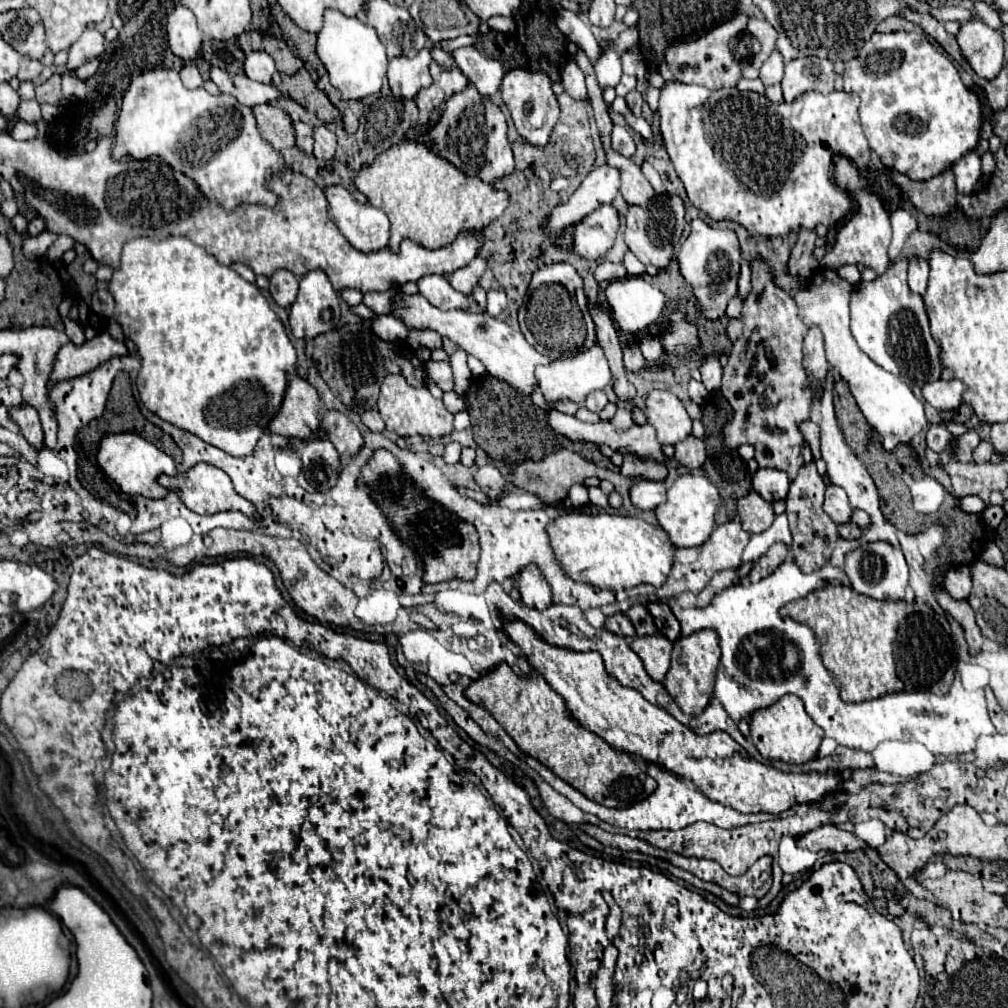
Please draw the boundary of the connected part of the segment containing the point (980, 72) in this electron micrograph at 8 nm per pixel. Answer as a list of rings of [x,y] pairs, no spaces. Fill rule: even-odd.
[[[973,18],[961,24],[957,34],[961,54],[967,58],[979,78],[993,80],[1001,72],[1003,60],[1003,38],[997,30],[987,26],[983,20]]]

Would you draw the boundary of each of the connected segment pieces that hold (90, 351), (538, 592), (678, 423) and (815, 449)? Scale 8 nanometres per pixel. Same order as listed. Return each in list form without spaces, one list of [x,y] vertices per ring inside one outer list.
[[[107,332],[95,336],[93,340],[87,340],[83,346],[65,344],[57,354],[57,362],[53,366],[49,386],[53,386],[53,382],[57,380],[87,374],[89,370],[95,370],[101,362],[113,356],[125,356],[125,354],[127,354],[125,344],[111,338],[111,334]]]
[[[527,566],[519,574],[517,584],[519,584],[517,588],[521,592],[521,602],[527,608],[545,610],[547,606],[551,606],[551,590],[535,566]]]
[[[653,390],[647,396],[645,416],[663,446],[673,446],[691,434],[691,418],[681,400],[669,390]]]
[[[809,420],[809,422],[803,422],[801,424],[801,432],[805,434],[805,440],[809,442],[813,460],[819,460],[821,458],[821,452],[819,452],[819,426]]]

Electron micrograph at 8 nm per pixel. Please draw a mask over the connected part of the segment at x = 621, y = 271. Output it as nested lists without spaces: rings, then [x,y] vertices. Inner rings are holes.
[[[603,262],[597,272],[595,272],[595,278],[599,282],[611,282],[611,280],[621,280],[627,276],[627,270],[623,264],[613,264],[613,262]]]

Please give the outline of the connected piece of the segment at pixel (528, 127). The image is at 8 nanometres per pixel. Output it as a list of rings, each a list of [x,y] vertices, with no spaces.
[[[515,68],[505,74],[501,84],[501,94],[503,94],[503,102],[507,104],[513,116],[519,136],[537,148],[545,148],[549,144],[551,130],[557,124],[561,112],[559,102],[551,90],[551,80],[543,72],[529,72],[529,70]]]

